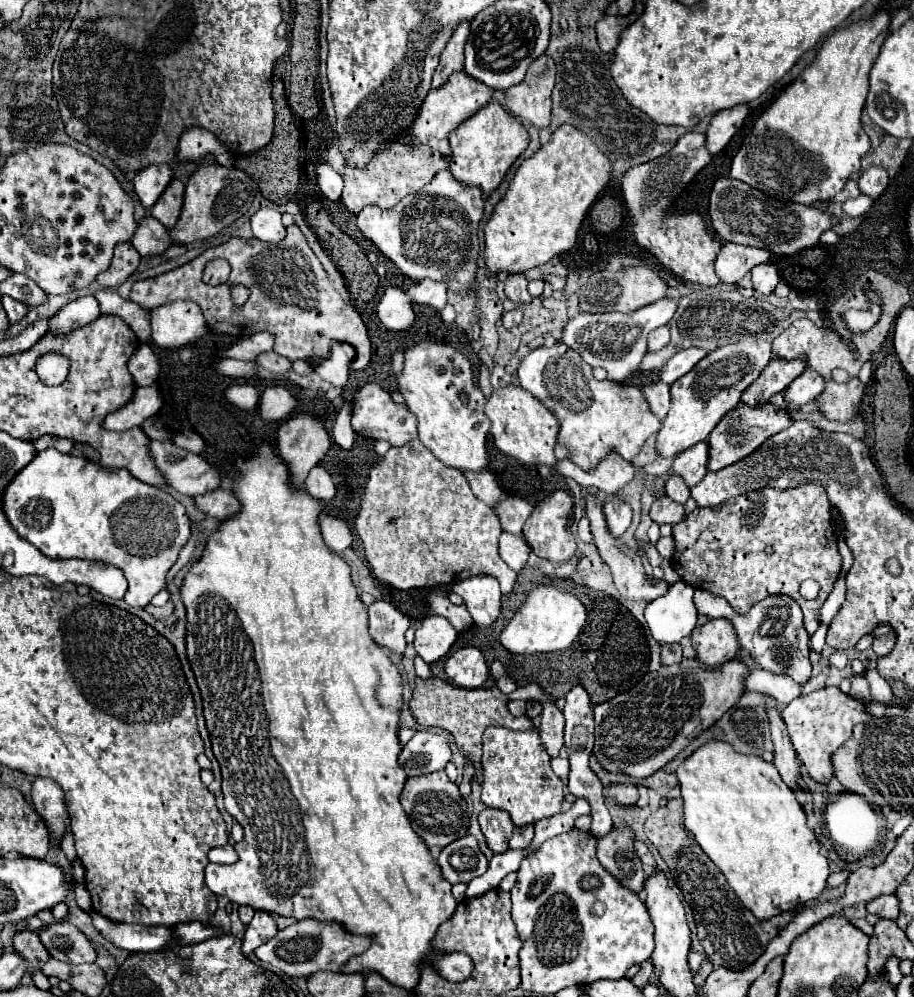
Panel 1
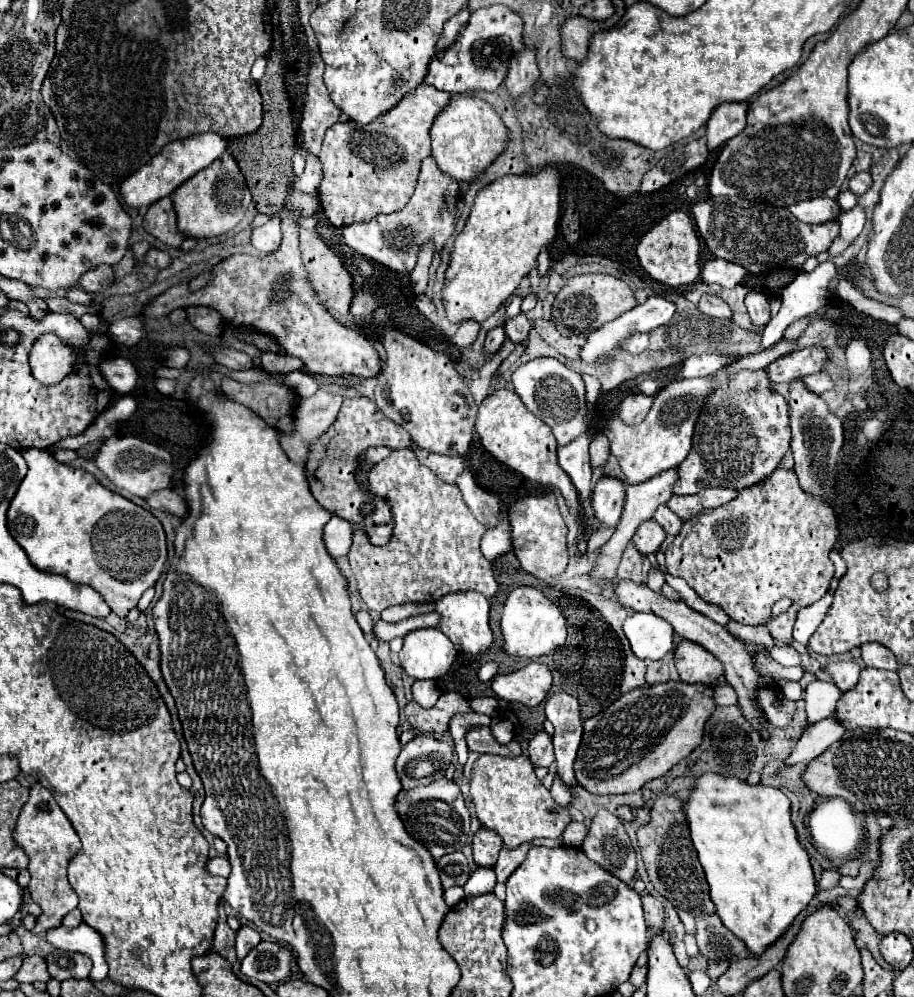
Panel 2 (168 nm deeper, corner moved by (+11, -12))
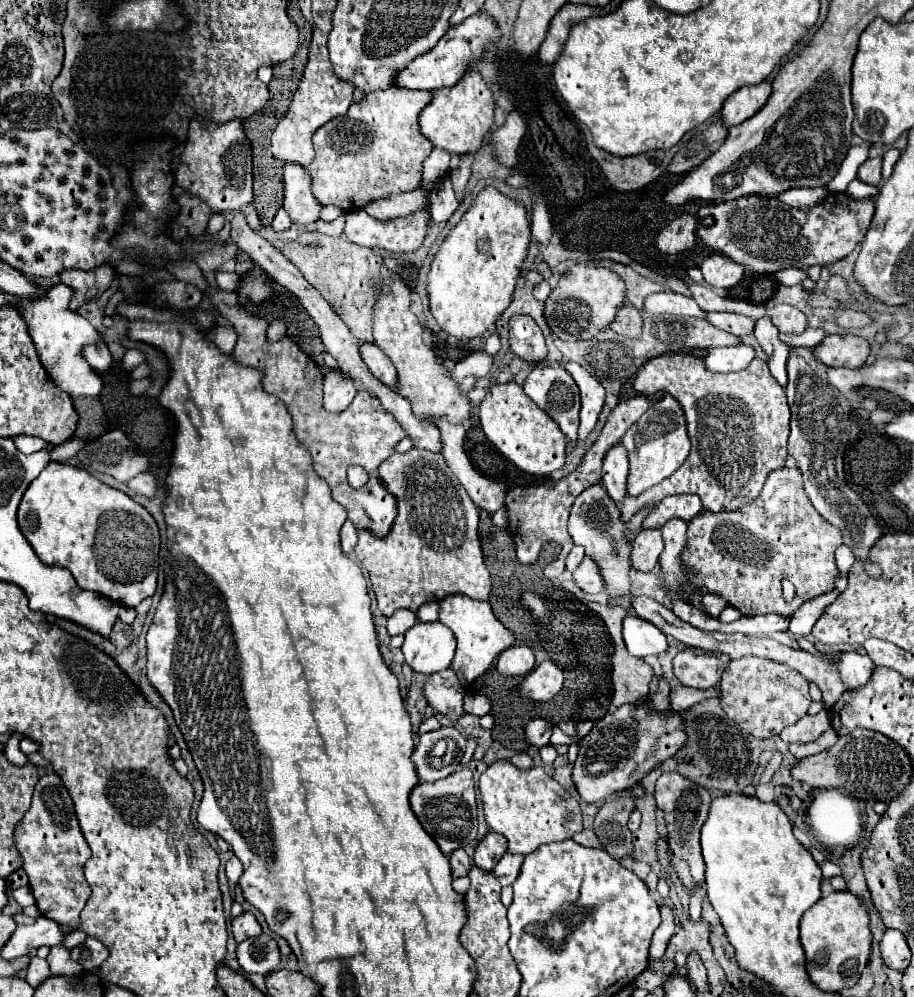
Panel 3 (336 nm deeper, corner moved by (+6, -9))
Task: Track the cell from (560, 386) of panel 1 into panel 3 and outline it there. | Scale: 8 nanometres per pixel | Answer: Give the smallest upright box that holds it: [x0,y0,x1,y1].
[523,366,579,440]

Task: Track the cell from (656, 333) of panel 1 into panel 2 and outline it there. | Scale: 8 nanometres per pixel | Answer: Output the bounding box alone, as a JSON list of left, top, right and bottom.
[622,333,650,355]

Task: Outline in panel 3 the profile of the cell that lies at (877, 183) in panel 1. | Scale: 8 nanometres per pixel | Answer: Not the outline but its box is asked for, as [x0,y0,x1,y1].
[857,156,883,186]

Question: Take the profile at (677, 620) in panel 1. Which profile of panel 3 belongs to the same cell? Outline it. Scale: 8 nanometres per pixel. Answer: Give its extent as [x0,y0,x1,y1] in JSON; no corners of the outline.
[623,616,667,658]

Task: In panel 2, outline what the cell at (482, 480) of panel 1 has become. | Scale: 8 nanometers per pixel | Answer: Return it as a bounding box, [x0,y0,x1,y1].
[412,447,466,485]

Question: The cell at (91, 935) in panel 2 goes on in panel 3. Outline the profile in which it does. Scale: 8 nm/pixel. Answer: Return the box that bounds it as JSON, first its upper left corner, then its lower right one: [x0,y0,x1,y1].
[1,916,63,960]

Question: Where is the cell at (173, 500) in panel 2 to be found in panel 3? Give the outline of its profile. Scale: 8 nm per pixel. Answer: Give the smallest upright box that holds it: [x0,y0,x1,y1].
[127,472,155,496]

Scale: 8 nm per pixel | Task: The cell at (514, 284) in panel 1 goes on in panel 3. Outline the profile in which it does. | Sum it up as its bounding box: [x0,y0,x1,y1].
[509,316,545,364]

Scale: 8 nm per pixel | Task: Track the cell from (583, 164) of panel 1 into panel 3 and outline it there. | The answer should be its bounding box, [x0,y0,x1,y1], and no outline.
[427,186,531,340]

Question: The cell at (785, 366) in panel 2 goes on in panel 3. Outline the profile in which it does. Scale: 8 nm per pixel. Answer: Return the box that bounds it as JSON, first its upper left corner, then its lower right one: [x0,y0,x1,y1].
[815,334,871,368]

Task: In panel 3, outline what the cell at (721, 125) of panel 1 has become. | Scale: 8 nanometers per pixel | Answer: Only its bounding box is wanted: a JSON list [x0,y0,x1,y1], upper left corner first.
[721,82,771,128]

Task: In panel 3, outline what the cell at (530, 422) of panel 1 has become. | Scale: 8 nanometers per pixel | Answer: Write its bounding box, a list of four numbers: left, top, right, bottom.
[479,384,567,476]

